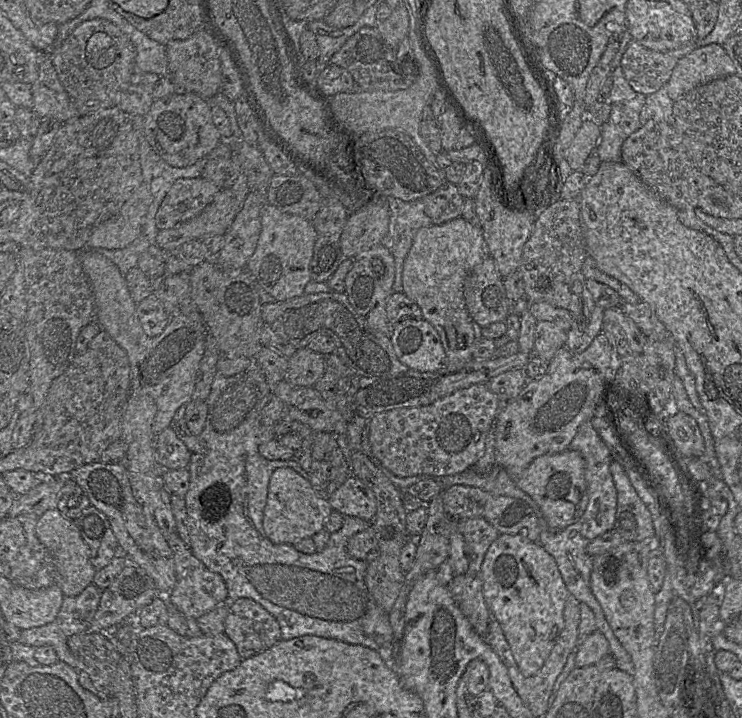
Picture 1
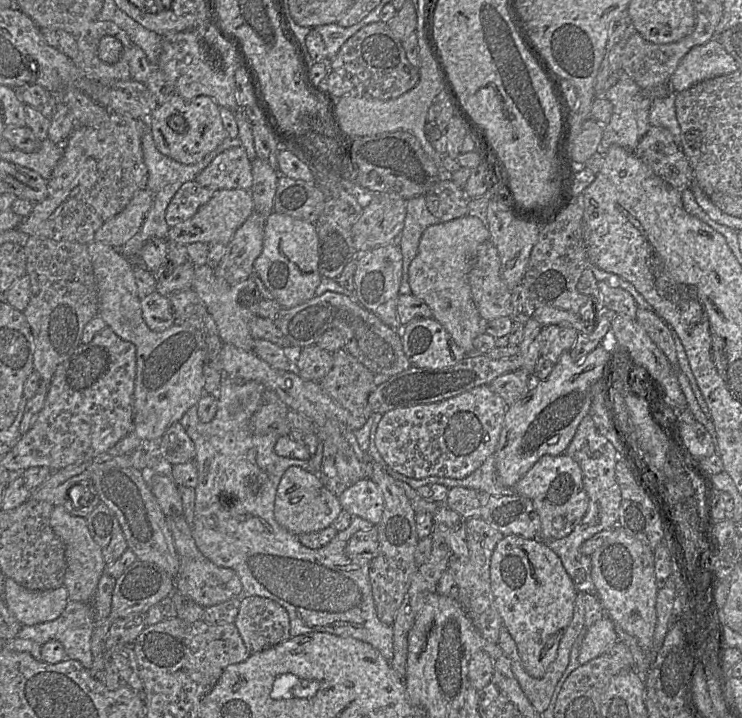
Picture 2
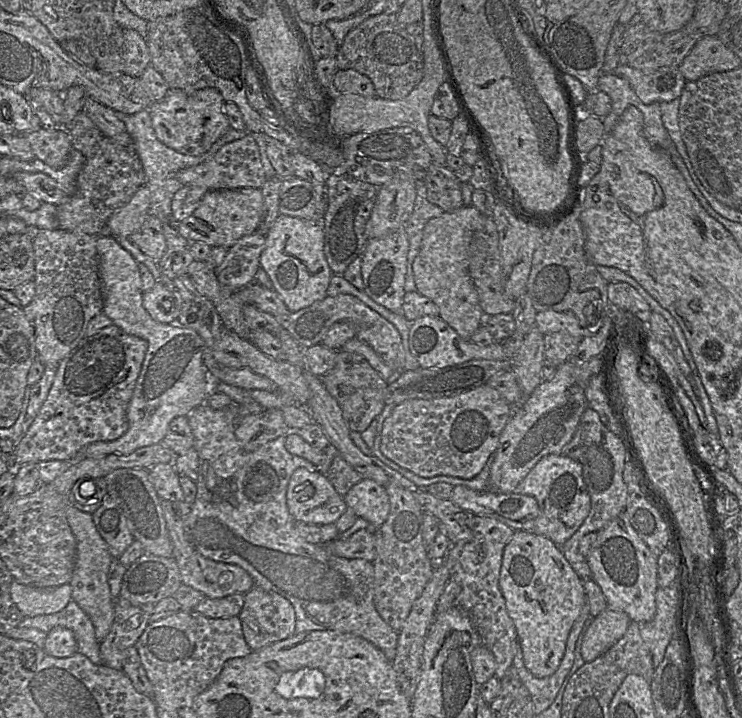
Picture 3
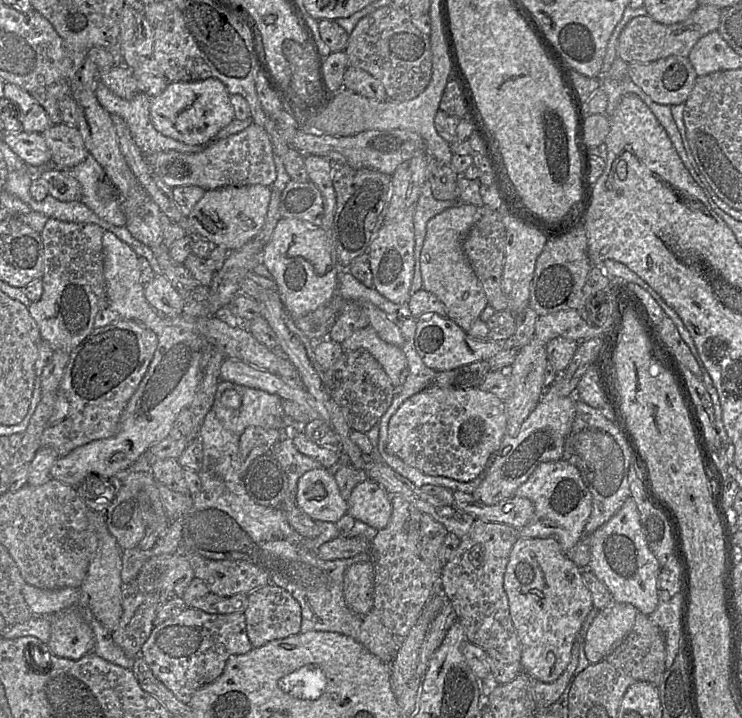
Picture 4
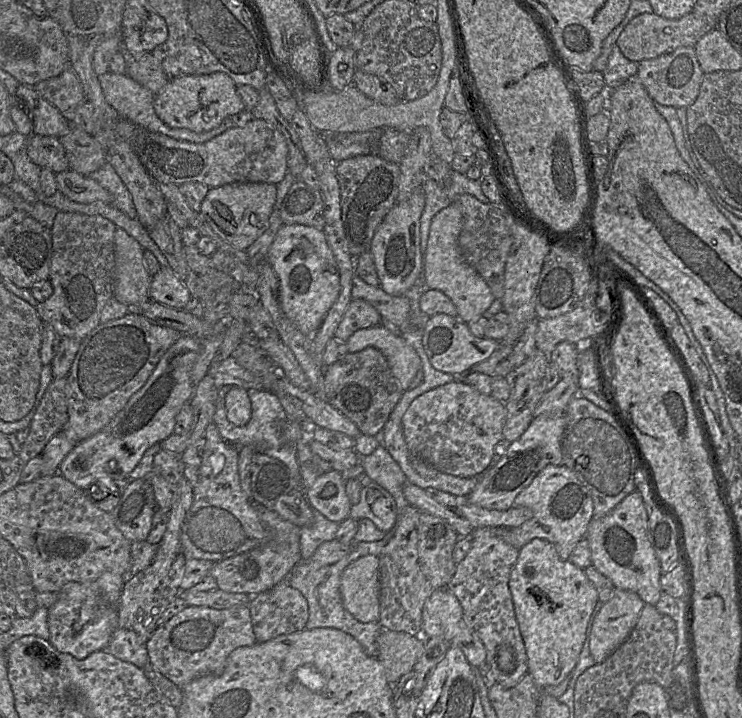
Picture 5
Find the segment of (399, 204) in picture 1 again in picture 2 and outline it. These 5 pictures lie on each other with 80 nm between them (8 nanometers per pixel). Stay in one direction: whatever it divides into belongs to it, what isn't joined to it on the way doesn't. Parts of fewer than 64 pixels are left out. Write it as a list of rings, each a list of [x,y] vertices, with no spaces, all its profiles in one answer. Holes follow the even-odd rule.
[[[425,195],[406,200],[404,225],[396,240],[402,253],[402,278],[399,294],[411,294],[408,282],[409,265],[417,254],[419,241],[424,230],[439,222],[427,209]]]

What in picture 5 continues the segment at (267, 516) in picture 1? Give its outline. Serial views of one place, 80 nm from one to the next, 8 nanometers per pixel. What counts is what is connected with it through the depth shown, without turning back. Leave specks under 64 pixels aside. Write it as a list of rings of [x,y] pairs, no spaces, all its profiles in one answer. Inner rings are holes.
[[[334,469],[319,476],[306,494],[311,507],[330,521],[344,521],[351,508],[345,482],[341,473]]]

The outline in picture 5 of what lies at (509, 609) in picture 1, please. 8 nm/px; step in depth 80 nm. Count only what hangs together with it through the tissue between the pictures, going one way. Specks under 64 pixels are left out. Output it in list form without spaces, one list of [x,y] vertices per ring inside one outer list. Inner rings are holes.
[[[539,538],[519,549],[517,562],[510,575],[509,588],[526,649],[528,674],[539,689],[559,685],[571,675],[578,663],[591,615],[599,601],[596,588],[583,569],[570,560],[562,560],[553,543]]]

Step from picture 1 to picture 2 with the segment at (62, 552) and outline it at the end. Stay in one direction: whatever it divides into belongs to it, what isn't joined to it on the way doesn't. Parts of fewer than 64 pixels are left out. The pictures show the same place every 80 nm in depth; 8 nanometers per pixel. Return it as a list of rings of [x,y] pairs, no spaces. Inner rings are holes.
[[[63,505],[54,506],[50,525],[65,545],[66,572],[63,586],[67,588],[70,600],[91,604],[99,580],[107,567],[103,559],[102,547],[92,538],[86,518],[70,514]]]

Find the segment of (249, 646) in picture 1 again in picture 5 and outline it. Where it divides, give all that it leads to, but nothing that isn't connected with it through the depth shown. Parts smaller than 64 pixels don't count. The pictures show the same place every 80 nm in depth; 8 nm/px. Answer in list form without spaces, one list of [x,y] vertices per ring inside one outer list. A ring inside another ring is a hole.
[[[286,581],[256,594],[248,604],[257,642],[305,629],[308,604],[304,596]]]

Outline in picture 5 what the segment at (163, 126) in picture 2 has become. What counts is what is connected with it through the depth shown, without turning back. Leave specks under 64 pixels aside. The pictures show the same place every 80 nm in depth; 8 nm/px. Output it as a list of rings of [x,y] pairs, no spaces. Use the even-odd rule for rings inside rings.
[[[224,73],[188,75],[170,78],[154,97],[157,117],[171,128],[185,128],[205,132],[217,127],[225,118],[244,110],[236,86]]]

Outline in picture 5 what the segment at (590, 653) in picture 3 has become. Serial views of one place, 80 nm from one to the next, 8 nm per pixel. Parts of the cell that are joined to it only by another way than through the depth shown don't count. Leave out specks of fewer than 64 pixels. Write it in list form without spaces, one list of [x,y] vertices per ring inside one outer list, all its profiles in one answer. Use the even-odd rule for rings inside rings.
[[[615,589],[613,597],[602,606],[595,617],[589,635],[589,649],[596,664],[607,660],[628,639],[644,606],[645,602],[638,594]]]

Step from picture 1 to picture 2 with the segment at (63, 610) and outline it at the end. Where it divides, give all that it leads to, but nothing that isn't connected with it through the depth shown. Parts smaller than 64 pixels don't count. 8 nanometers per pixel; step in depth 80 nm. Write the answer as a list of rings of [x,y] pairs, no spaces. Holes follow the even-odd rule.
[[[103,574],[99,580],[97,590],[91,604],[69,600],[66,608],[57,619],[31,626],[23,625],[16,637],[33,640],[42,646],[50,640],[57,640],[63,645],[68,659],[79,661],[88,669],[92,668],[92,635],[97,625],[97,621],[106,620],[109,616],[115,583],[116,579]]]

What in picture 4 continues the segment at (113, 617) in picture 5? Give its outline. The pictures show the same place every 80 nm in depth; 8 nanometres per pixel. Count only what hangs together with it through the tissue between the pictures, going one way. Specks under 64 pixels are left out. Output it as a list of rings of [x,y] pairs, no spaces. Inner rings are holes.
[[[72,606],[50,616],[51,631],[47,644],[54,655],[78,660],[92,651],[94,632],[80,606]]]

